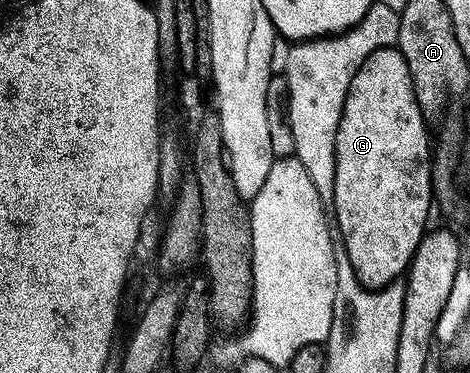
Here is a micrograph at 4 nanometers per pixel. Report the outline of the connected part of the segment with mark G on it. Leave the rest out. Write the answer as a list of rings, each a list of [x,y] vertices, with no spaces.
[[[387,46],[366,56],[362,68],[354,72],[354,80],[350,80],[342,120],[338,124],[338,132],[334,135],[336,175],[331,209],[336,210],[334,226],[356,278],[370,290],[393,285],[399,279],[396,277],[399,274],[401,277],[407,271],[429,225],[428,213],[434,210],[431,184],[434,142],[430,136],[428,139],[427,125],[429,126],[429,123],[415,99],[410,68],[407,67],[402,52]]]

